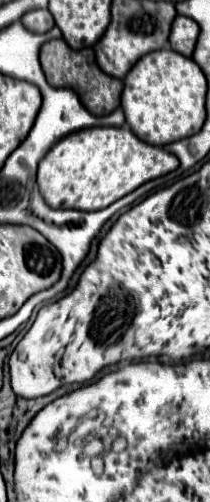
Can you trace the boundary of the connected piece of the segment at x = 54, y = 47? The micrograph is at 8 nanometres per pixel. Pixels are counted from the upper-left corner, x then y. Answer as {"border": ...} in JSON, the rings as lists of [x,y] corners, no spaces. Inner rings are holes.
{"border":[[[63,38],[49,40],[45,46],[41,46],[41,68],[45,70],[47,82],[51,86],[75,90],[75,94],[81,98],[83,106],[91,114],[95,114],[95,116],[107,116],[107,114],[111,114],[119,106],[123,82],[117,80],[117,78],[113,78],[113,76],[101,74],[99,66],[93,64],[91,56],[87,58],[81,52],[73,52]]]}

